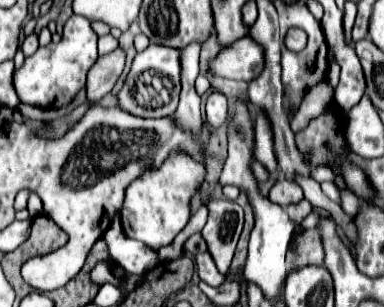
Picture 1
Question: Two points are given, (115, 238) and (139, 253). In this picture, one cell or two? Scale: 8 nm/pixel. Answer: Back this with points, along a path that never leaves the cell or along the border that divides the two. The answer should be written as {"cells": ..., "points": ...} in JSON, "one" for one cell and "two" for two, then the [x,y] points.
{"cells":"one","points":[[126,251]]}

